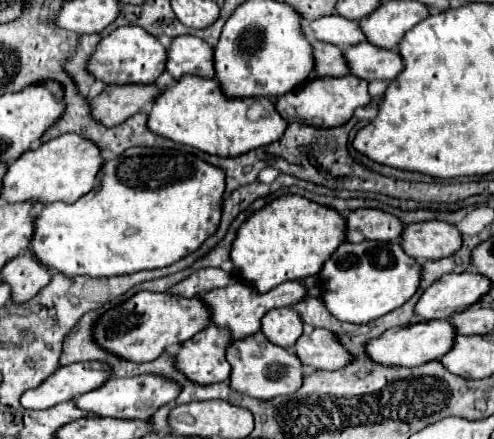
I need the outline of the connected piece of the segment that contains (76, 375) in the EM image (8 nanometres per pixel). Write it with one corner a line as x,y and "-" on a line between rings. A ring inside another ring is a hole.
73,363
71,367
59,367
39,387
21,395
25,409
51,409
63,401
77,399
79,395
101,387
107,381
107,367
103,363

